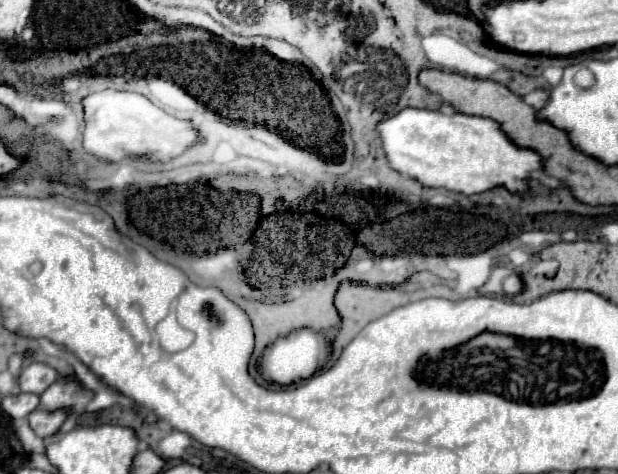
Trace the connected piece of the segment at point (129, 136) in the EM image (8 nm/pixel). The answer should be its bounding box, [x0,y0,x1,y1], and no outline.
[82,91,196,161]

